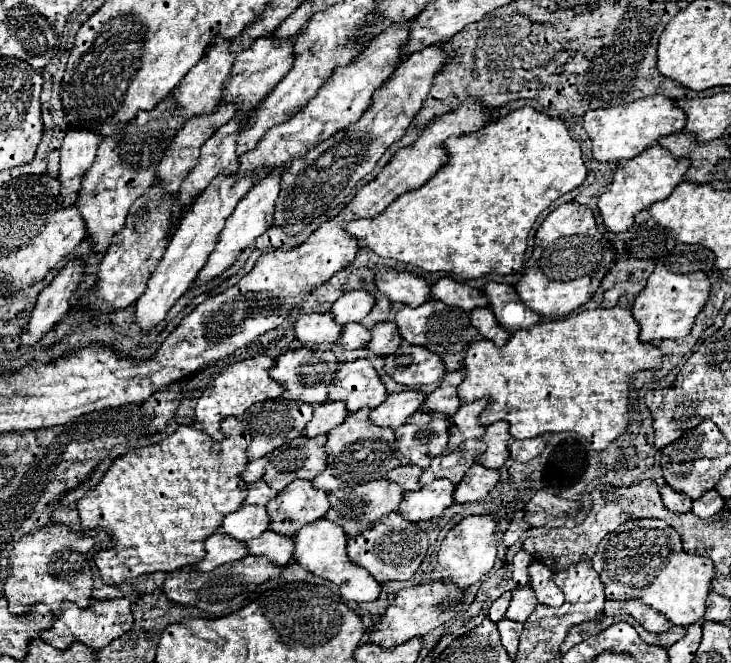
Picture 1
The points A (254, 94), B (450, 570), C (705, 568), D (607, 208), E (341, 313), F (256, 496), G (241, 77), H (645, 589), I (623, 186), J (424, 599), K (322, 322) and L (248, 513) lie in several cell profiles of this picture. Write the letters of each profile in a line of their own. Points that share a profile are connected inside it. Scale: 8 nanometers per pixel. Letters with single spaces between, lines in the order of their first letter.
A G
B
C H
D I
E
F
J
K
L

